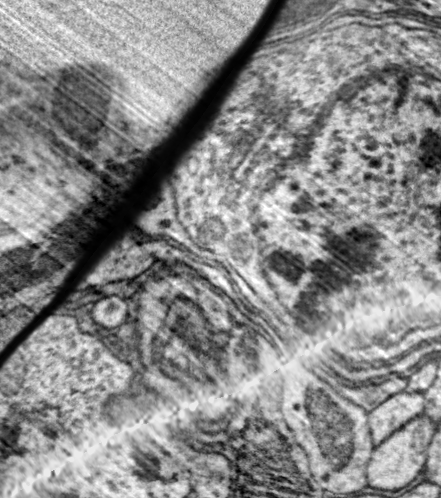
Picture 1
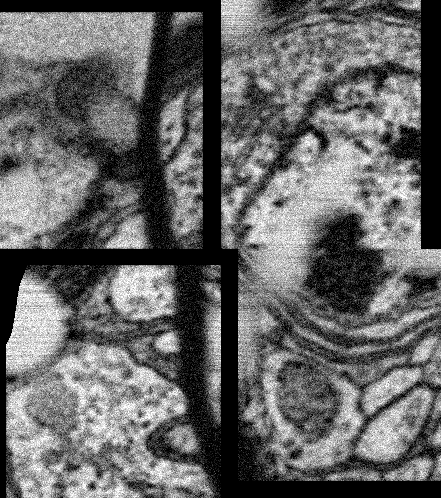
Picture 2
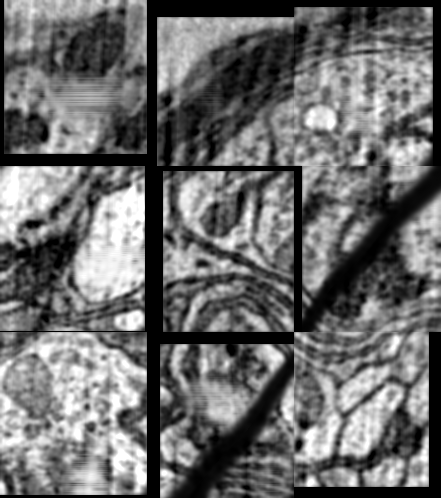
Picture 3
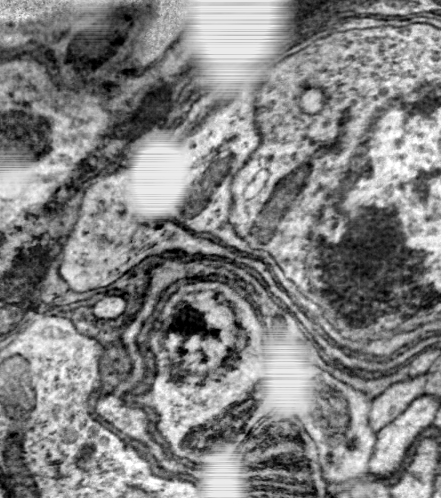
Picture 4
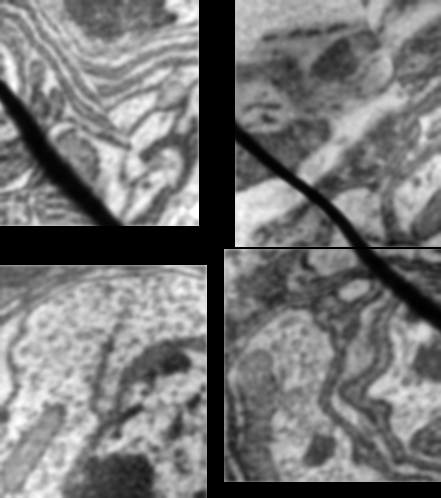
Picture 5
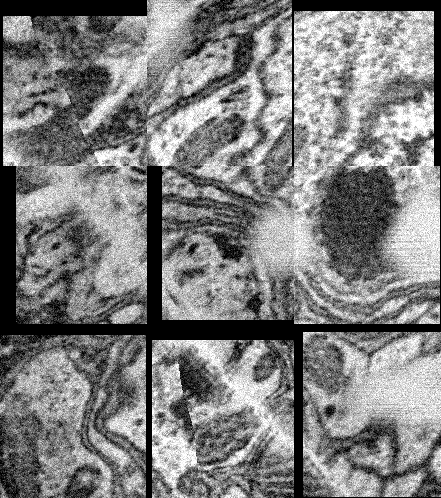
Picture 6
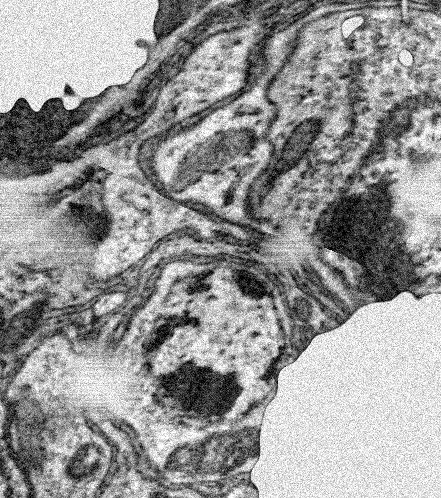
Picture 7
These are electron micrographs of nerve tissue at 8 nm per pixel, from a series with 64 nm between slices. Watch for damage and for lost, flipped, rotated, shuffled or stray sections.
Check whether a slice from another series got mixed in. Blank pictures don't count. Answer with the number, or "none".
none

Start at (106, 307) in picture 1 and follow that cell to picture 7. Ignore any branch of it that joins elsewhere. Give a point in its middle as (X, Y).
(105, 304)

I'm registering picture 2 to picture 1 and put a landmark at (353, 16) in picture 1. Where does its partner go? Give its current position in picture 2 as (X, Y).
(330, 16)

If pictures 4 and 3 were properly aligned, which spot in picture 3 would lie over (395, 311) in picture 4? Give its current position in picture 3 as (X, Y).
(379, 294)

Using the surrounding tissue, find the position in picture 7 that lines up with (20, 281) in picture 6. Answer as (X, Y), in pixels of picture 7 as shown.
(9, 272)

